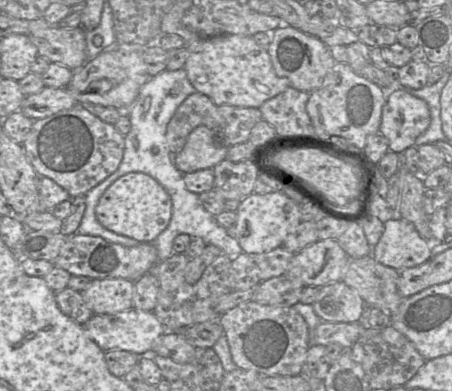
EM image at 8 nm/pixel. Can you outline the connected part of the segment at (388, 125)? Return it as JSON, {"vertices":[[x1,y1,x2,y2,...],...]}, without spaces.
{"vertices":[[396,90,388,96,382,108,379,133,387,139,390,151,402,154,415,144,415,140,429,127,430,123,431,114,425,100,412,96,406,91]]}

